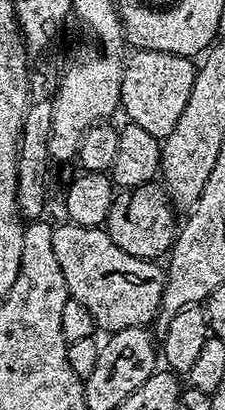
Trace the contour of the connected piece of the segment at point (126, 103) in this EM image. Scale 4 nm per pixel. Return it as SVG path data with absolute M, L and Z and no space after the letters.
M134 49L132 53L125 58L120 109L123 114L125 110L124 117L128 121L164 140L171 136L179 116L183 116L183 108L187 108L191 88L195 88L197 66L194 59L175 56L171 52Z

